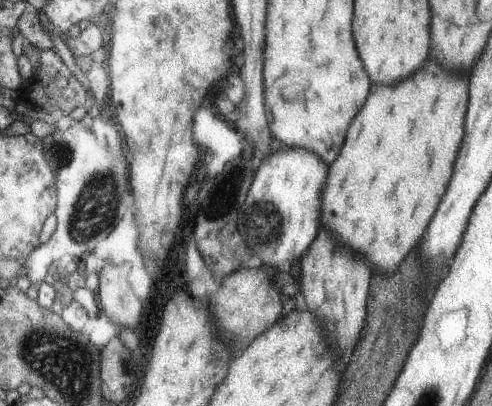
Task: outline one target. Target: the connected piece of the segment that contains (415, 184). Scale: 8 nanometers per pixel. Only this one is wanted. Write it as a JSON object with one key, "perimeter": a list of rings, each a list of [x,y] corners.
{"perimeter":[[[428,61],[396,87],[372,87],[364,111],[351,123],[339,157],[330,164],[322,229],[328,227],[340,239],[340,247],[372,259],[371,265],[384,273],[394,273],[420,241],[446,191],[464,137],[466,83],[464,77],[448,75]]]}

